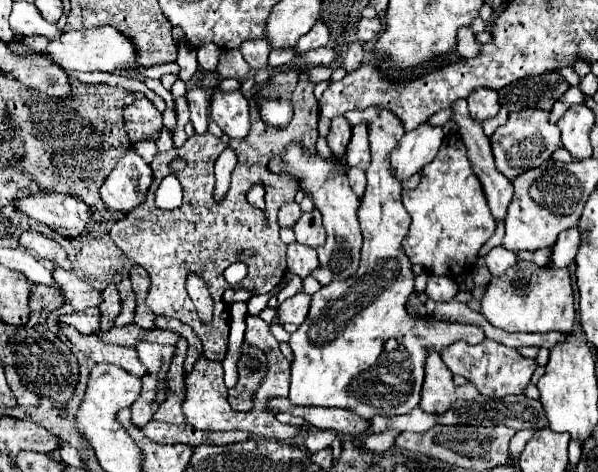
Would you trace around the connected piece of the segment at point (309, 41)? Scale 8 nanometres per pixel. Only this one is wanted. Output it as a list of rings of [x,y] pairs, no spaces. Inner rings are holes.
[[[319,20],[301,40],[299,40],[299,46],[297,50],[315,50],[315,48],[321,48],[329,42],[329,30],[327,26]]]

